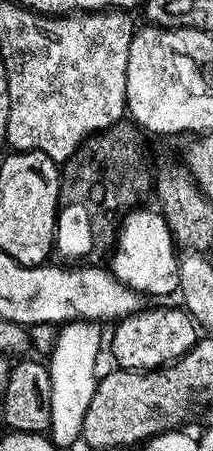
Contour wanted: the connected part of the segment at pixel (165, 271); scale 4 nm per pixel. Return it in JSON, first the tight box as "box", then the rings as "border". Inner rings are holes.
{"box":[109,208,179,296],"border":[[[135,208],[123,219],[113,253],[110,255],[112,258],[109,269],[117,281],[123,282],[127,288],[140,296],[171,293],[174,295],[179,288],[177,243],[167,226],[166,218],[162,213],[152,210]]]}

